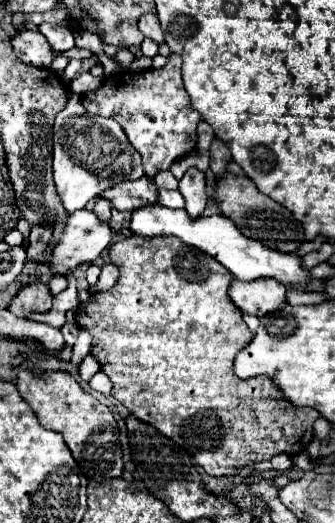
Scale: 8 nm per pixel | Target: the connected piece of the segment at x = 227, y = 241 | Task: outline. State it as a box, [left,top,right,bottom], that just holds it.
[131,204,311,290]

